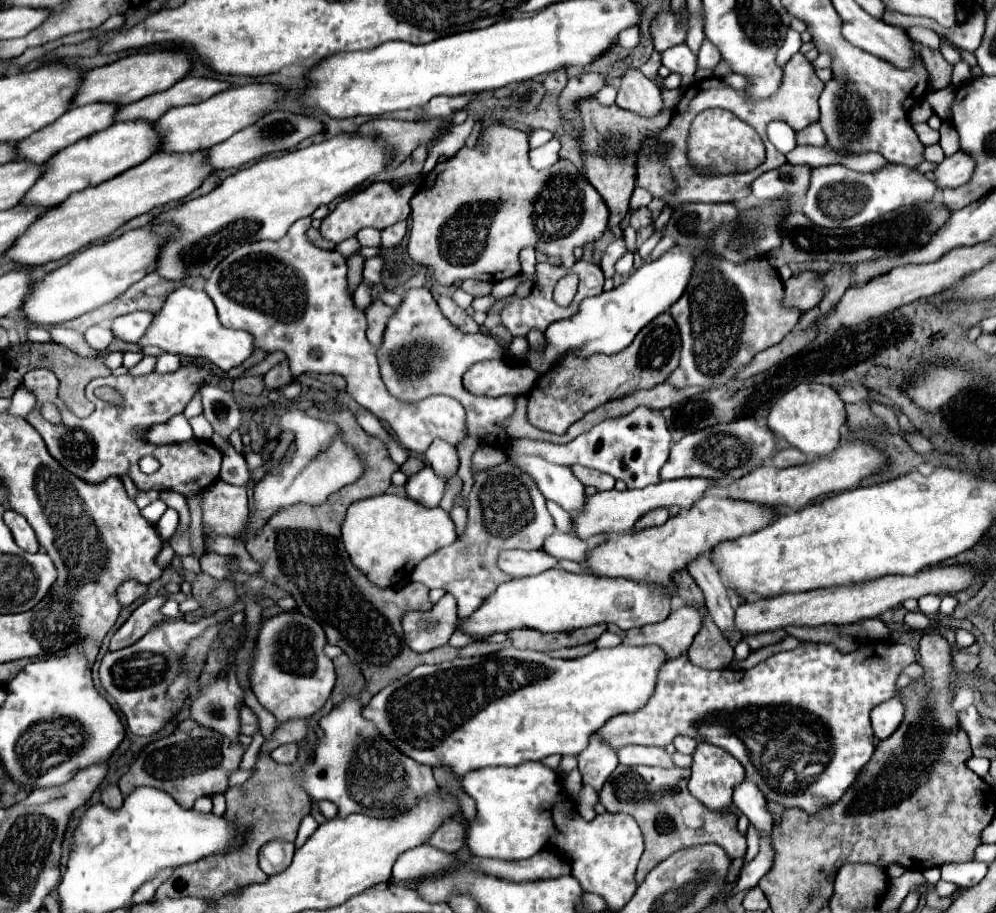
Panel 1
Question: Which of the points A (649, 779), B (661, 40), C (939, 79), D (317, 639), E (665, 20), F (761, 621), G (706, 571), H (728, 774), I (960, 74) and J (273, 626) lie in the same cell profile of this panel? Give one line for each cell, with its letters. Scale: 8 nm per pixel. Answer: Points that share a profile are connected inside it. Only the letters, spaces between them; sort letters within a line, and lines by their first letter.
A
B E
C
D J
F
G
H
I

